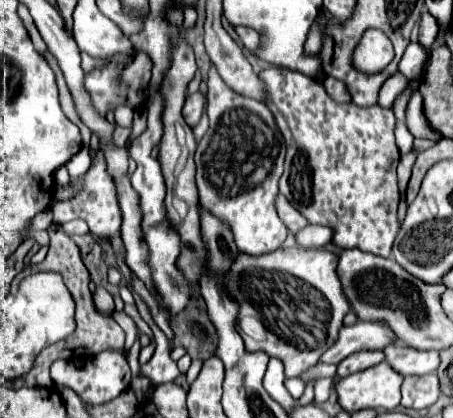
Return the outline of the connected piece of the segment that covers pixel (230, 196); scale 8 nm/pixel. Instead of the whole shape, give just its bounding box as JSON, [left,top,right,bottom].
[196,64,286,256]

